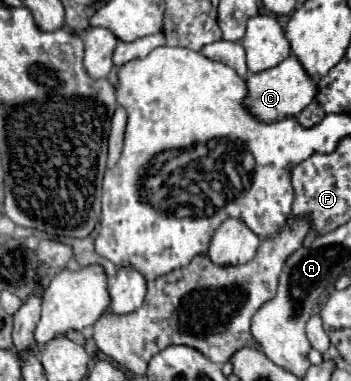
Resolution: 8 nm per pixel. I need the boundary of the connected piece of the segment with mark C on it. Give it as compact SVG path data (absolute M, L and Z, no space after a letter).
M294 54L270 70L250 74L246 78L246 84L248 84L248 96L246 96L244 104L248 106L248 110L256 118L260 118L264 122L274 122L274 120L282 120L288 116L298 116L318 94L316 82L306 74L304 66L300 64L300 60Z

